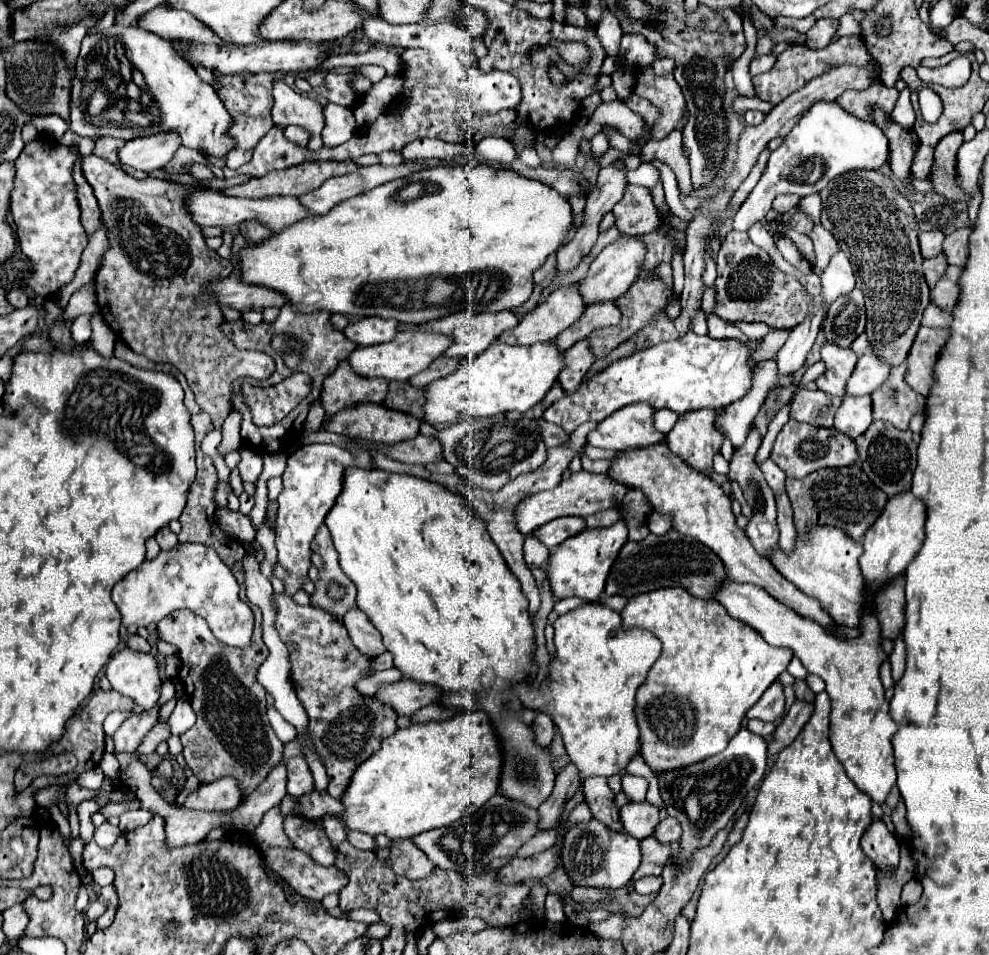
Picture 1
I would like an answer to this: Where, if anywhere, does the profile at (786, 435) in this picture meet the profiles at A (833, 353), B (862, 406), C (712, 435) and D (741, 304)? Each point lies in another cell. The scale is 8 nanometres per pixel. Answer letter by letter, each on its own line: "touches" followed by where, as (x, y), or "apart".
A: apart
B: touches (842, 433)
C: apart
D: apart

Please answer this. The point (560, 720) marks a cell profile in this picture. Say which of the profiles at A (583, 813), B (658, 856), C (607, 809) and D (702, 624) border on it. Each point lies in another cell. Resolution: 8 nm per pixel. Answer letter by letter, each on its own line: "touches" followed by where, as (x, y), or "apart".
A: apart
B: apart
C: touches (596, 775)
D: touches (647, 674)

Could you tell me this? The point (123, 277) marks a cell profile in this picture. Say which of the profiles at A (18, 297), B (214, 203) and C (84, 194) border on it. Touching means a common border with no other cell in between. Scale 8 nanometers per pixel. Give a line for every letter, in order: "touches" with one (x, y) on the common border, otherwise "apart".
A: apart
B: touches (188, 212)
C: touches (93, 192)

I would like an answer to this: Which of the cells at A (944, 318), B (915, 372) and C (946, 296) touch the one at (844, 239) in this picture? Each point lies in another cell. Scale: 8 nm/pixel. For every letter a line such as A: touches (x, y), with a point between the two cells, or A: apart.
A: touches (922, 314)
B: touches (912, 343)
C: touches (929, 295)

